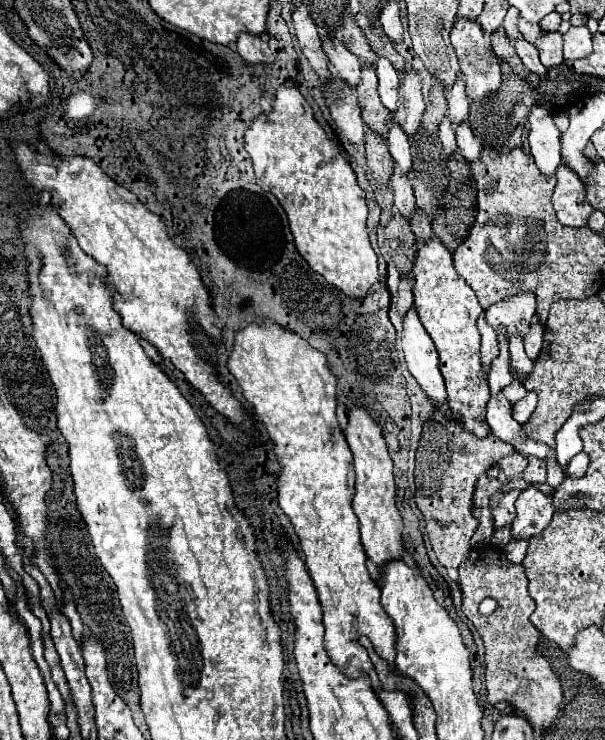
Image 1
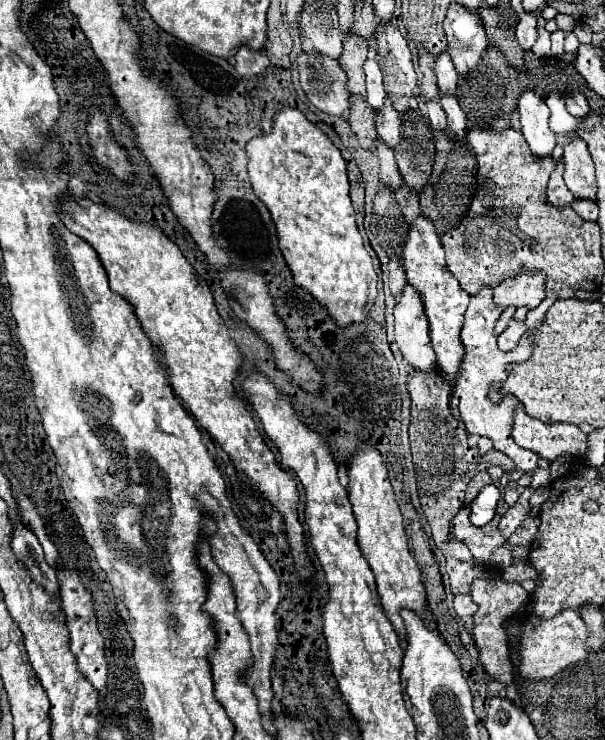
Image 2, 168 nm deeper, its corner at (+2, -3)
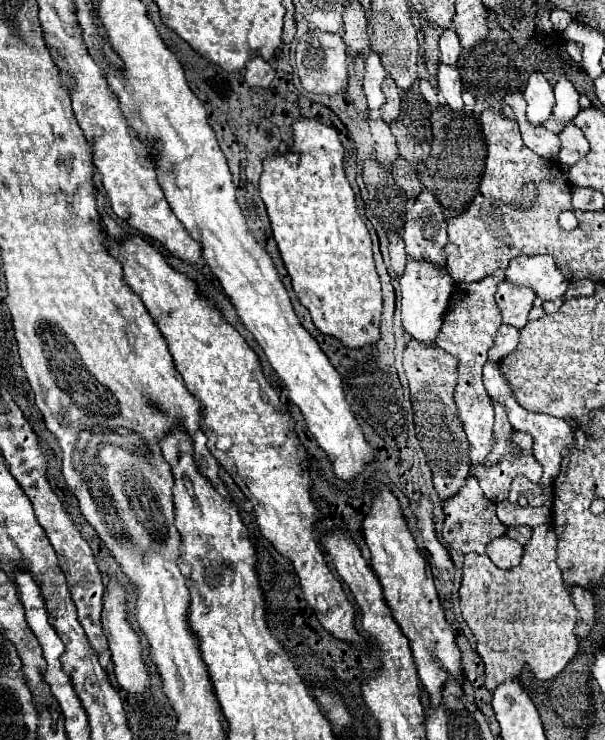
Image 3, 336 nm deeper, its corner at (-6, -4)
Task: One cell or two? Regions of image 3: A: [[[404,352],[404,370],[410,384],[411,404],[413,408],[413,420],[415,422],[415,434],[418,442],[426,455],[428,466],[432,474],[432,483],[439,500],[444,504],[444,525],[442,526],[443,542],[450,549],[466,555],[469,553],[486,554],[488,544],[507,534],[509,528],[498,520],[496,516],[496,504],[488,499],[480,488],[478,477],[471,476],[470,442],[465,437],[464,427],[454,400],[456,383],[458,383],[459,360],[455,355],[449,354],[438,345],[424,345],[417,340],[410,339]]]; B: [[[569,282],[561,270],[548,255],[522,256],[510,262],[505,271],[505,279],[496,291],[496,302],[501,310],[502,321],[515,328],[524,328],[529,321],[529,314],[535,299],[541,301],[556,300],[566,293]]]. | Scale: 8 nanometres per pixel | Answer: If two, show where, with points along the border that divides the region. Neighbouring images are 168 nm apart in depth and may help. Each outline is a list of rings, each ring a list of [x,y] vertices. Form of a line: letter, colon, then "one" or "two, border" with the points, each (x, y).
A: two, border (471, 476), (464, 481), (452, 497), (442, 502)
B: two, border (504, 279), (514, 286), (528, 287), (537, 298)

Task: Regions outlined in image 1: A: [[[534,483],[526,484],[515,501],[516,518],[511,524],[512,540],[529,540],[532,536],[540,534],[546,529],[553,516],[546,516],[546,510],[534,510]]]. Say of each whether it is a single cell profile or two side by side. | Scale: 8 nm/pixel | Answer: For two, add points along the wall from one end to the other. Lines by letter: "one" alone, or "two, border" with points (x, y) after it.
A: one

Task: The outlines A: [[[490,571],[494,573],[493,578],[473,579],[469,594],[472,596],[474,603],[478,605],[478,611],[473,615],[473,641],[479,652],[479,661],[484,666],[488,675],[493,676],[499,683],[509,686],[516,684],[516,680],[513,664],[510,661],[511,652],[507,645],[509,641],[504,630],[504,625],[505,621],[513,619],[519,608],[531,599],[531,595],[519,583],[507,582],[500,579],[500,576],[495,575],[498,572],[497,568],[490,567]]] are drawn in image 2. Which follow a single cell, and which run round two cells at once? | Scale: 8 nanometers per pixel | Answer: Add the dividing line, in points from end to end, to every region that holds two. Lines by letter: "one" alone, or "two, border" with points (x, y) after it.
A: one

